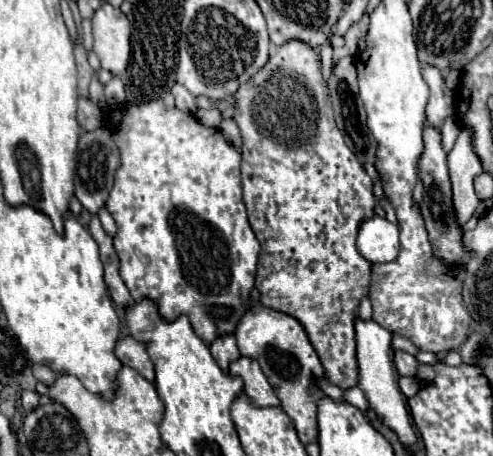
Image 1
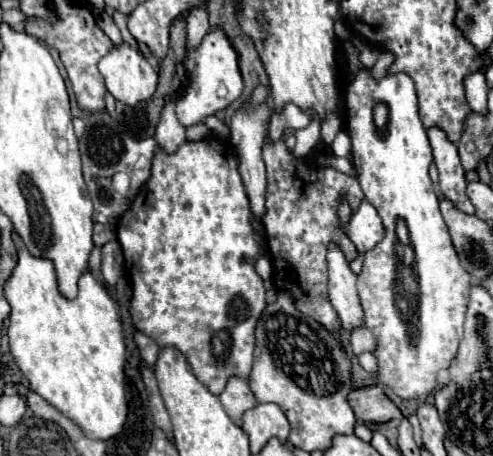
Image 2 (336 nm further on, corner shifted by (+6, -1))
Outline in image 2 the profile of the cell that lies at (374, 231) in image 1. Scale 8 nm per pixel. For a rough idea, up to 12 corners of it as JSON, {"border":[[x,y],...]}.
{"border":[[366,200],[352,214],[348,236],[358,252],[384,238],[382,220]]}

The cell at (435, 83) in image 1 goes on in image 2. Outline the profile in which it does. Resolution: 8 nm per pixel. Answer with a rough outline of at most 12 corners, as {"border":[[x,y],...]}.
{"border":[[438,126],[428,128],[440,192],[474,214],[456,144]]}

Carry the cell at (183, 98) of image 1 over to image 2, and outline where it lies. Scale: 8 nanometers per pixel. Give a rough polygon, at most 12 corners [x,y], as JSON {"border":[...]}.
{"border":[[174,100],[166,102],[154,134],[160,148],[174,152],[186,142]]}

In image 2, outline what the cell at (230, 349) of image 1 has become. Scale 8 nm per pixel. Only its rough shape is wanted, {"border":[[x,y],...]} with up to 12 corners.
{"border":[[232,376],[220,394],[228,416],[242,424],[242,414],[256,406],[248,382]]}

